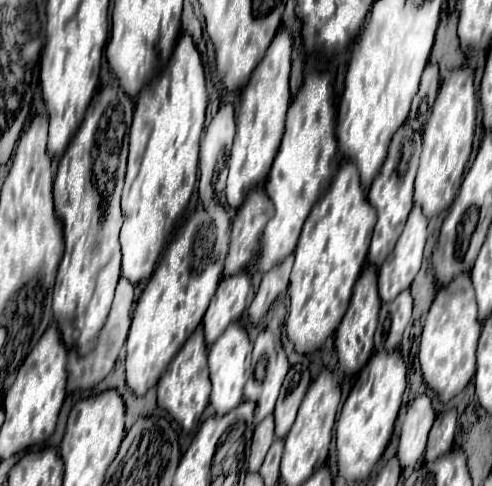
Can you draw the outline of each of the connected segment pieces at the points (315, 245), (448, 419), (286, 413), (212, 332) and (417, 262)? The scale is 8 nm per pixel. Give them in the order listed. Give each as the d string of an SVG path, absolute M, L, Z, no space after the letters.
M344 161L328 191L308 215L294 251L294 267L288 287L290 311L286 317L286 335L298 353L308 355L318 351L338 329L348 309L352 287L366 263L374 221L376 213L360 187L358 169Z
M450 409L442 415L438 415L430 437L428 437L428 447L426 447L426 461L436 461L438 457L446 455L452 449L452 441L454 441L454 433L456 433L456 411Z
M304 373L300 375L300 381L298 385L292 387L292 391L284 391L280 397L278 397L278 403L276 403L276 411L274 411L274 419L276 419L276 437L278 439L284 439L294 421L296 421L296 413L298 413L298 407L306 395L306 389L310 385L310 377Z
M244 271L220 281L218 291L202 321L208 345L214 345L214 341L226 331L226 327L242 317L248 307L248 295L250 277Z
M416 205L410 211L408 223L394 251L378 271L378 289L380 289L380 299L384 303L390 303L396 295L400 295L412 285L422 265L422 253L424 253L426 233L428 233L426 229L428 229L428 219Z

